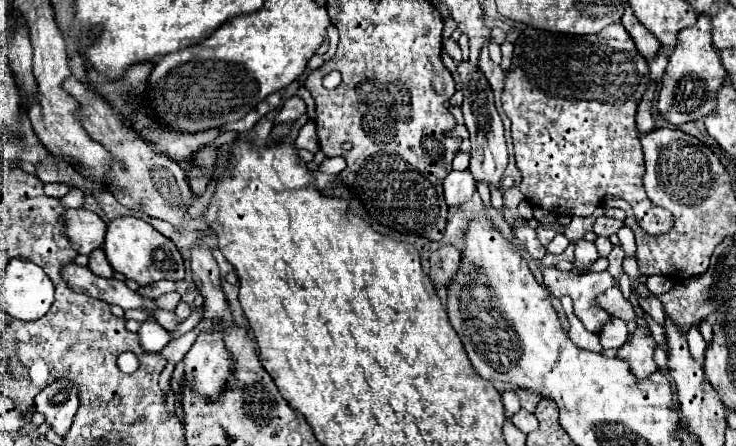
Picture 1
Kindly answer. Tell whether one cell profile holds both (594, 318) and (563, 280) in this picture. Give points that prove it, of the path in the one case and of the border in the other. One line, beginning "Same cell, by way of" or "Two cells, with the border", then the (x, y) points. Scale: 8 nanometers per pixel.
Same cell, by way of (581, 313), (587, 293)

